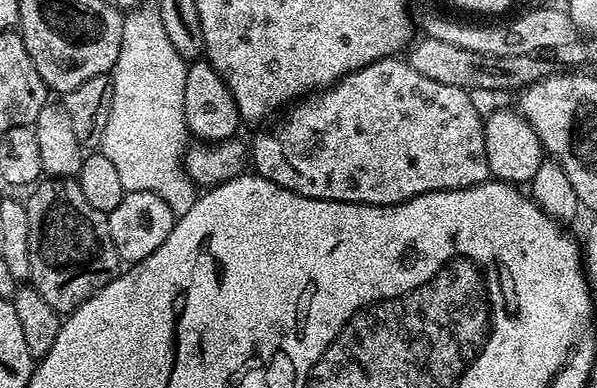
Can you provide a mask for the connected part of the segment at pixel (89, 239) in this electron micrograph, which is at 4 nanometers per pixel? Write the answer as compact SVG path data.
M45 177L31 187L32 195L26 198L30 216L30 286L41 294L47 304L61 316L67 316L76 310L92 294L98 293L106 284L110 284L122 273L122 263L110 240L108 215L98 212L82 196L82 188L75 177Z

